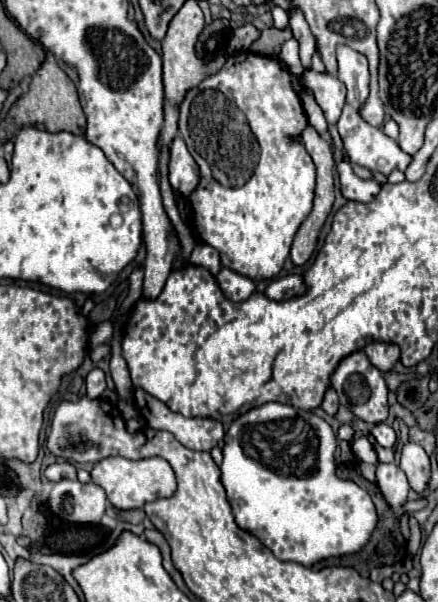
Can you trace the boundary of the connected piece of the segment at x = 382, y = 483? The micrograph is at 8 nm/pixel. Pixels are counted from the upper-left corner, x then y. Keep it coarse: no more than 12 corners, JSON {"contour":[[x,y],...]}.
{"contour":[[377,464],[377,486],[393,510],[409,492],[405,472],[393,464]]}

